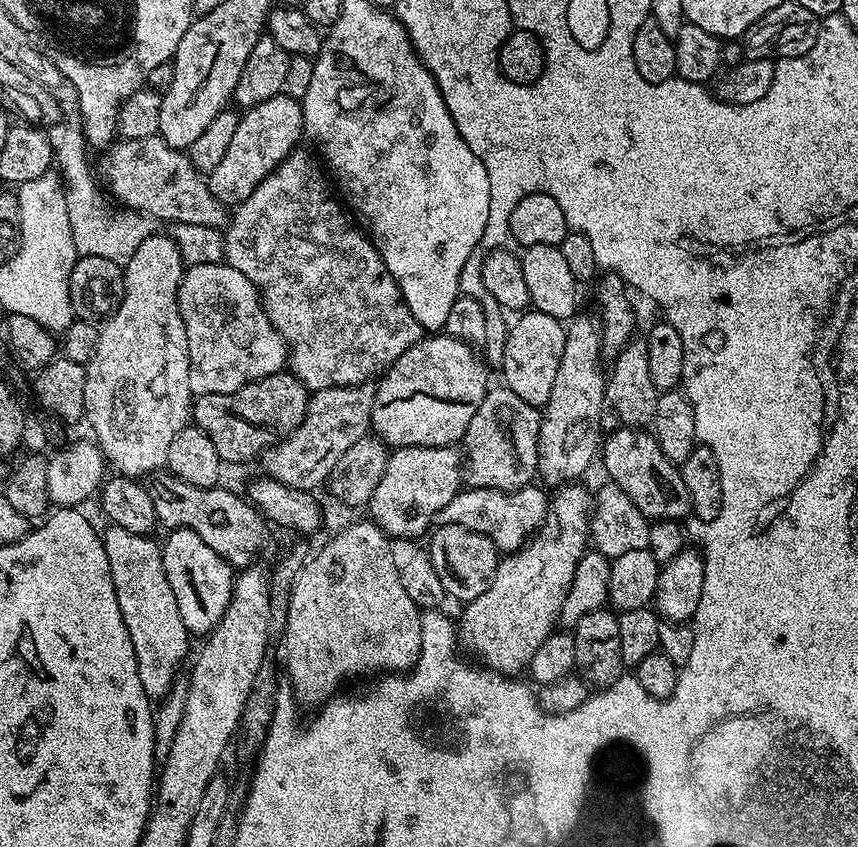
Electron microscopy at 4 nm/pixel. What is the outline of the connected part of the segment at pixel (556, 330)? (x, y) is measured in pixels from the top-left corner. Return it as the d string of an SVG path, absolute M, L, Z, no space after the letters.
M535 310L525 311L513 320L516 321L504 340L503 383L514 390L522 402L530 402L530 406L543 409L558 374L558 362L562 362L562 350L566 346L565 325L558 318L550 318L550 314Z

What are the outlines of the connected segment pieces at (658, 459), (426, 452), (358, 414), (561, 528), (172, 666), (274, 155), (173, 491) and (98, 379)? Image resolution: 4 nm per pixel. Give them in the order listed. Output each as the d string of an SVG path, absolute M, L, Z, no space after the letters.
M618 428L609 431L602 440L602 460L608 471L607 479L618 485L622 494L642 510L649 522L654 520L683 521L692 511L690 490L682 482L678 465L662 454L656 437L644 428Z
M455 447L392 448L386 470L382 470L382 478L366 506L366 512L372 523L377 524L390 538L420 536L433 527L442 506L447 506L450 498L457 496L461 490L462 456Z
M355 384L352 388L317 388L311 393L306 418L290 436L264 449L263 475L298 490L316 490L334 470L334 462L358 442L369 435L372 426L372 407L376 384Z
M568 482L555 489L556 497L553 495L550 500L550 516L553 521L556 519L556 529L545 536L533 535L516 552L507 553L496 567L490 586L486 586L478 598L463 605L464 613L460 620L458 616L458 644L469 657L477 656L472 658L483 667L509 678L523 673L538 646L542 646L544 639L557 627L566 594L570 594L570 582L574 582L574 570L578 570L578 562L590 548L590 513L594 496L582 485L580 482Z
M115 526L103 529L104 549L110 562L110 578L114 582L114 590L118 594L118 610L122 610L122 618L126 622L126 630L130 630L130 642L134 646L134 658L138 662L138 679L142 681L142 690L150 698L163 698L172 691L177 683L176 675L180 667L189 659L188 640L190 634L182 622L182 614L178 614L178 602L174 598L174 590L170 590L170 582L166 582L164 569L164 553L161 545L156 544L151 535L139 536Z
M281 94L270 98L266 102L262 102L258 106L247 109L247 111L241 115L240 121L238 122L238 130L234 130L234 138L230 141L230 146L226 150L224 157L222 157L222 162L218 162L218 166L214 166L214 170L207 173L206 176L214 198L221 200L225 206L240 204L246 198L250 198L250 194L254 194L256 187L258 187L291 152L297 151L299 144L296 143L302 140L304 136L304 115L302 114L300 106L301 101Z
M171 474L153 475L147 485L150 498L153 499L156 519L161 525L165 524L165 529L189 528L194 530L194 534L198 534L198 538L202 538L202 542L206 542L206 546L210 546L210 550L214 550L214 554L221 556L228 564L232 565L233 569L243 570L253 567L255 560L252 559L263 550L264 543L268 540L270 525L264 519L263 514L253 504L248 503L241 493L239 496L238 493L231 492L230 489L224 487L190 486L190 482L182 482Z
M171 235L148 236L123 265L124 297L118 310L99 325L98 346L86 366L86 406L84 420L92 427L91 435L100 445L105 461L117 473L133 478L151 477L166 465L166 454L174 438L189 427L194 397L190 390L192 363L188 357L186 326L178 310L178 286L185 270L180 247Z

